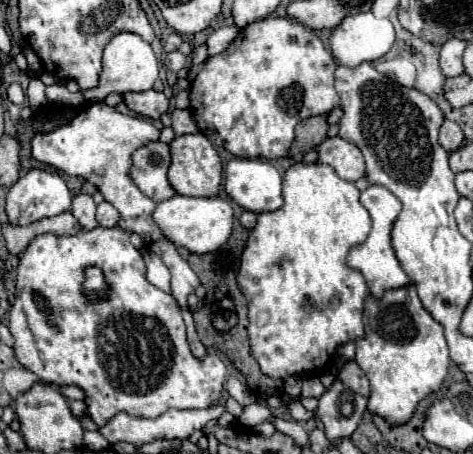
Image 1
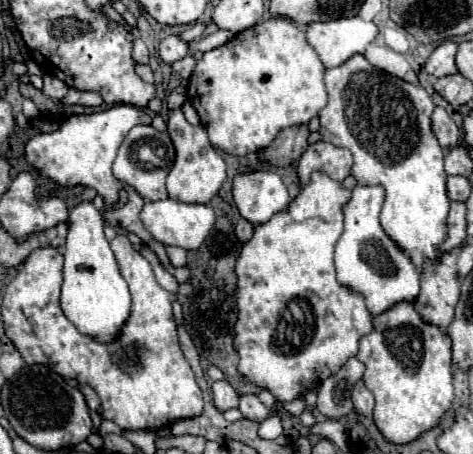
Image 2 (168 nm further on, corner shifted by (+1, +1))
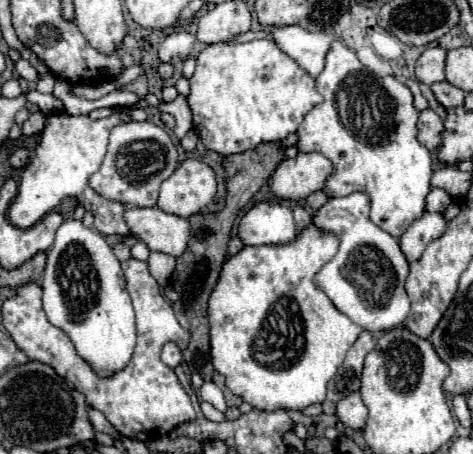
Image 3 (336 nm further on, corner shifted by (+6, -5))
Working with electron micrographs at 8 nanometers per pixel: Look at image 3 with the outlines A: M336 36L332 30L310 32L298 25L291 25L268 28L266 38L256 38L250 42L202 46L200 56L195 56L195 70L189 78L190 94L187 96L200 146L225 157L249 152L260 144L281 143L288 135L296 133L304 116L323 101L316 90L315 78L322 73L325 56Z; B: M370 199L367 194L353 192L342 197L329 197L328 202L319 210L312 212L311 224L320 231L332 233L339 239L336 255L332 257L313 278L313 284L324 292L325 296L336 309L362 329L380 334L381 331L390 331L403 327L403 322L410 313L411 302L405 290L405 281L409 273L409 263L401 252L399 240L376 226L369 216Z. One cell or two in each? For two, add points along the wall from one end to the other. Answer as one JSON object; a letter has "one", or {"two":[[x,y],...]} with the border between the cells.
{"A":{"two":[[266,38],[268,37],[281,51],[314,78]]},"B":"one"}

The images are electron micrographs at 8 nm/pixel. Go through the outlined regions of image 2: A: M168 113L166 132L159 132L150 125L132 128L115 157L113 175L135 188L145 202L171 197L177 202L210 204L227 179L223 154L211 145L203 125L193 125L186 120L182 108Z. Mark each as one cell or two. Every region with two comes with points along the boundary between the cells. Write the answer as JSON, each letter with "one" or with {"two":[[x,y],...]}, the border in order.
{"A":{"two":[[166,132],[174,150],[174,161],[165,178],[166,191],[170,196]]}}

